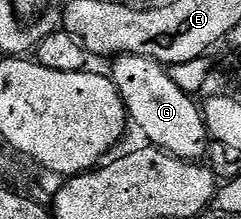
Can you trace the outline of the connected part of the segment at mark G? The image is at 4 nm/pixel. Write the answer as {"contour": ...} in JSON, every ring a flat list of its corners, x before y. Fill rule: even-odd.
{"contour":[[117,56,111,61,110,75,120,92,128,118,140,127,149,145,177,156,179,160,199,161,210,145,208,127,199,103,179,88,169,69,154,58]]}

